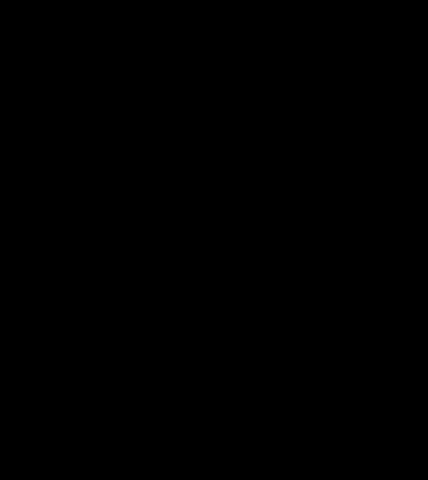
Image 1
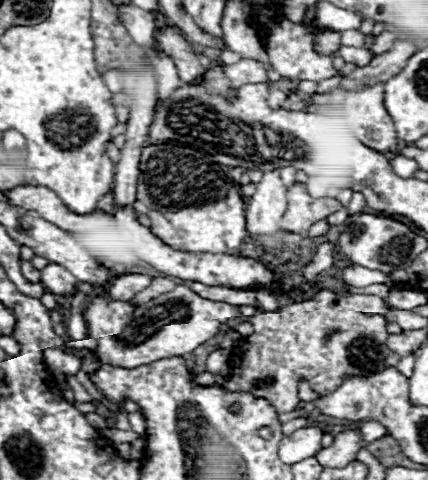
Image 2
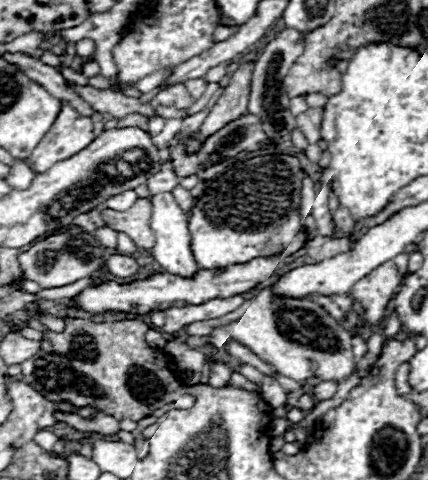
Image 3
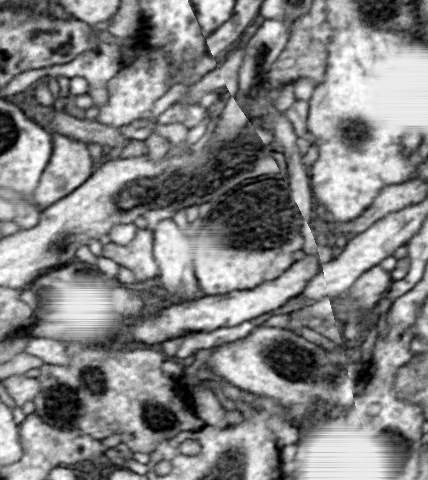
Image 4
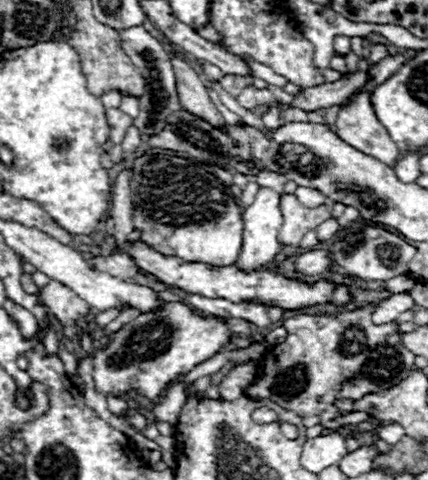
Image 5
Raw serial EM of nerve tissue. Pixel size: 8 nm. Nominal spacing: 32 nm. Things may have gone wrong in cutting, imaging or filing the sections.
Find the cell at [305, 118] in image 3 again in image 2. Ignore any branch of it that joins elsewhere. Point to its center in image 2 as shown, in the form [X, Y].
[121, 103]

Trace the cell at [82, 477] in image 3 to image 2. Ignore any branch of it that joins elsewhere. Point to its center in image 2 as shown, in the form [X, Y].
[342, 452]

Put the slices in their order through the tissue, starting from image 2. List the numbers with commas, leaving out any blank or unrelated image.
2, 4, 5, 3

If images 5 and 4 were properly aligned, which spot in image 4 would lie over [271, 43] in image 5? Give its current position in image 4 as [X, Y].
[149, 78]

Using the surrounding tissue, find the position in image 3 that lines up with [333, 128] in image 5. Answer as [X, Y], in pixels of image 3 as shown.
[96, 133]

